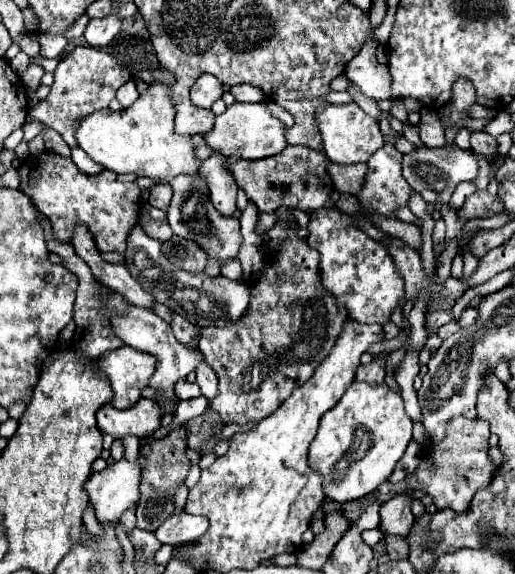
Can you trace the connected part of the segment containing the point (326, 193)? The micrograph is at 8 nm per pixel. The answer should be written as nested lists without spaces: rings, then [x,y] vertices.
[[[287,145],[285,151],[265,157],[265,161],[245,161],[239,157],[229,157],[227,161],[237,185],[247,193],[249,201],[253,201],[259,211],[265,213],[273,213],[279,207],[313,211],[323,207],[333,191],[333,179],[327,171],[327,155],[309,147]]]

